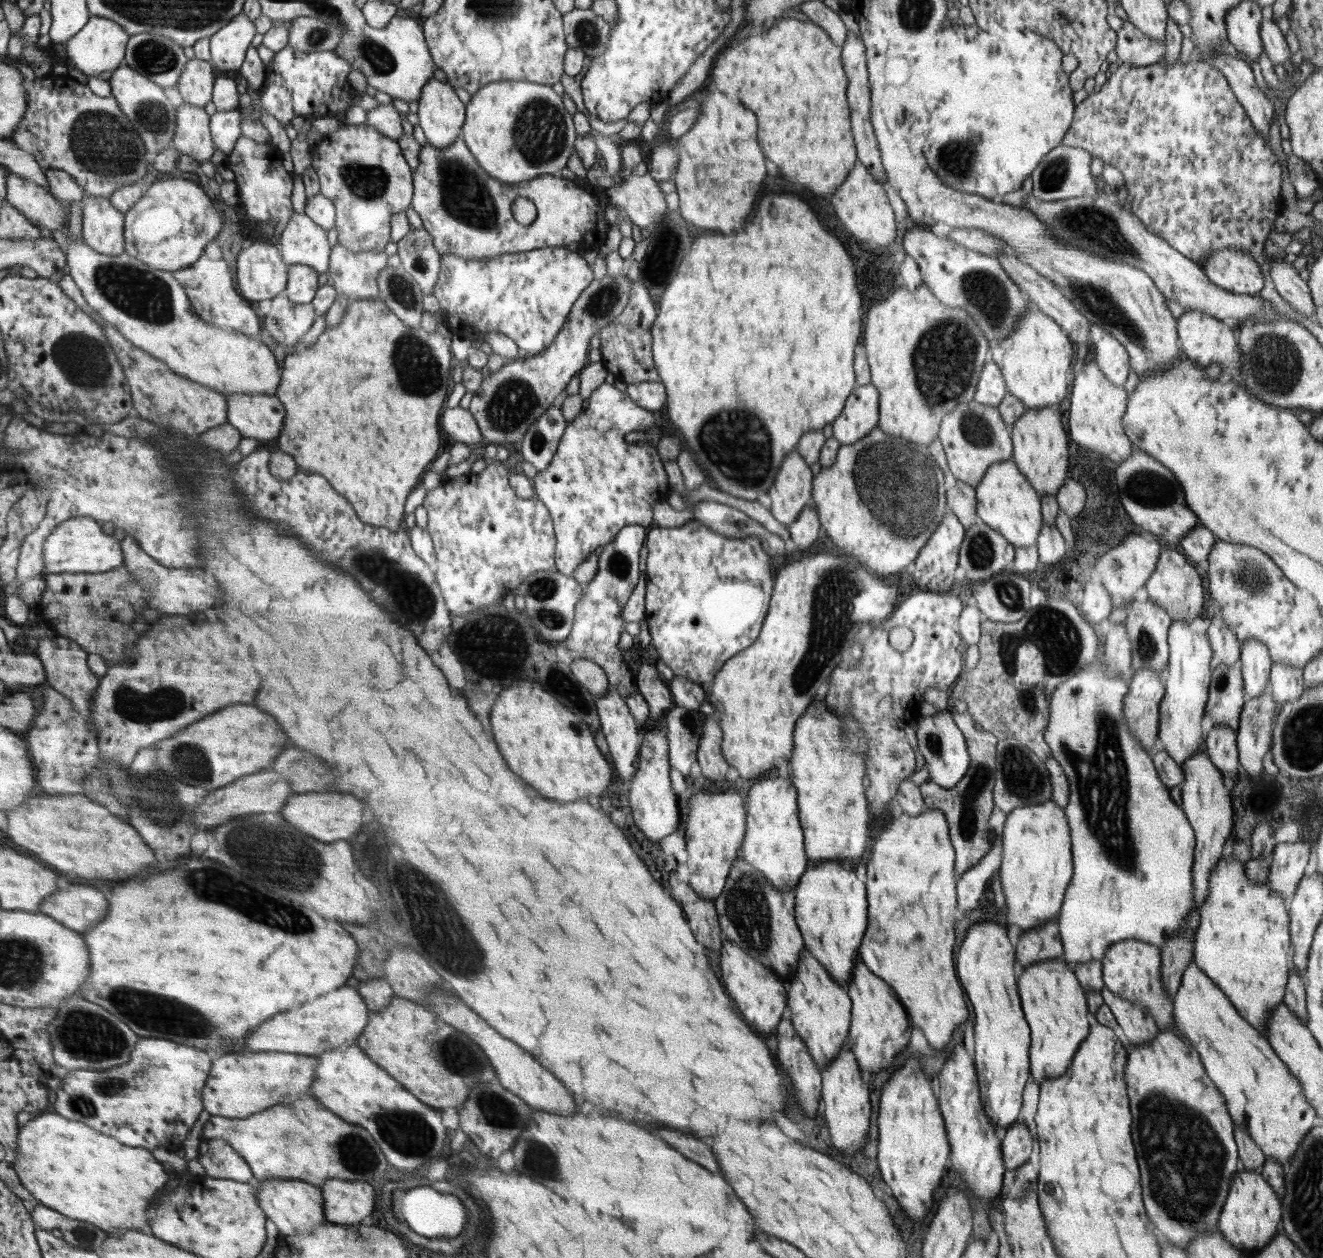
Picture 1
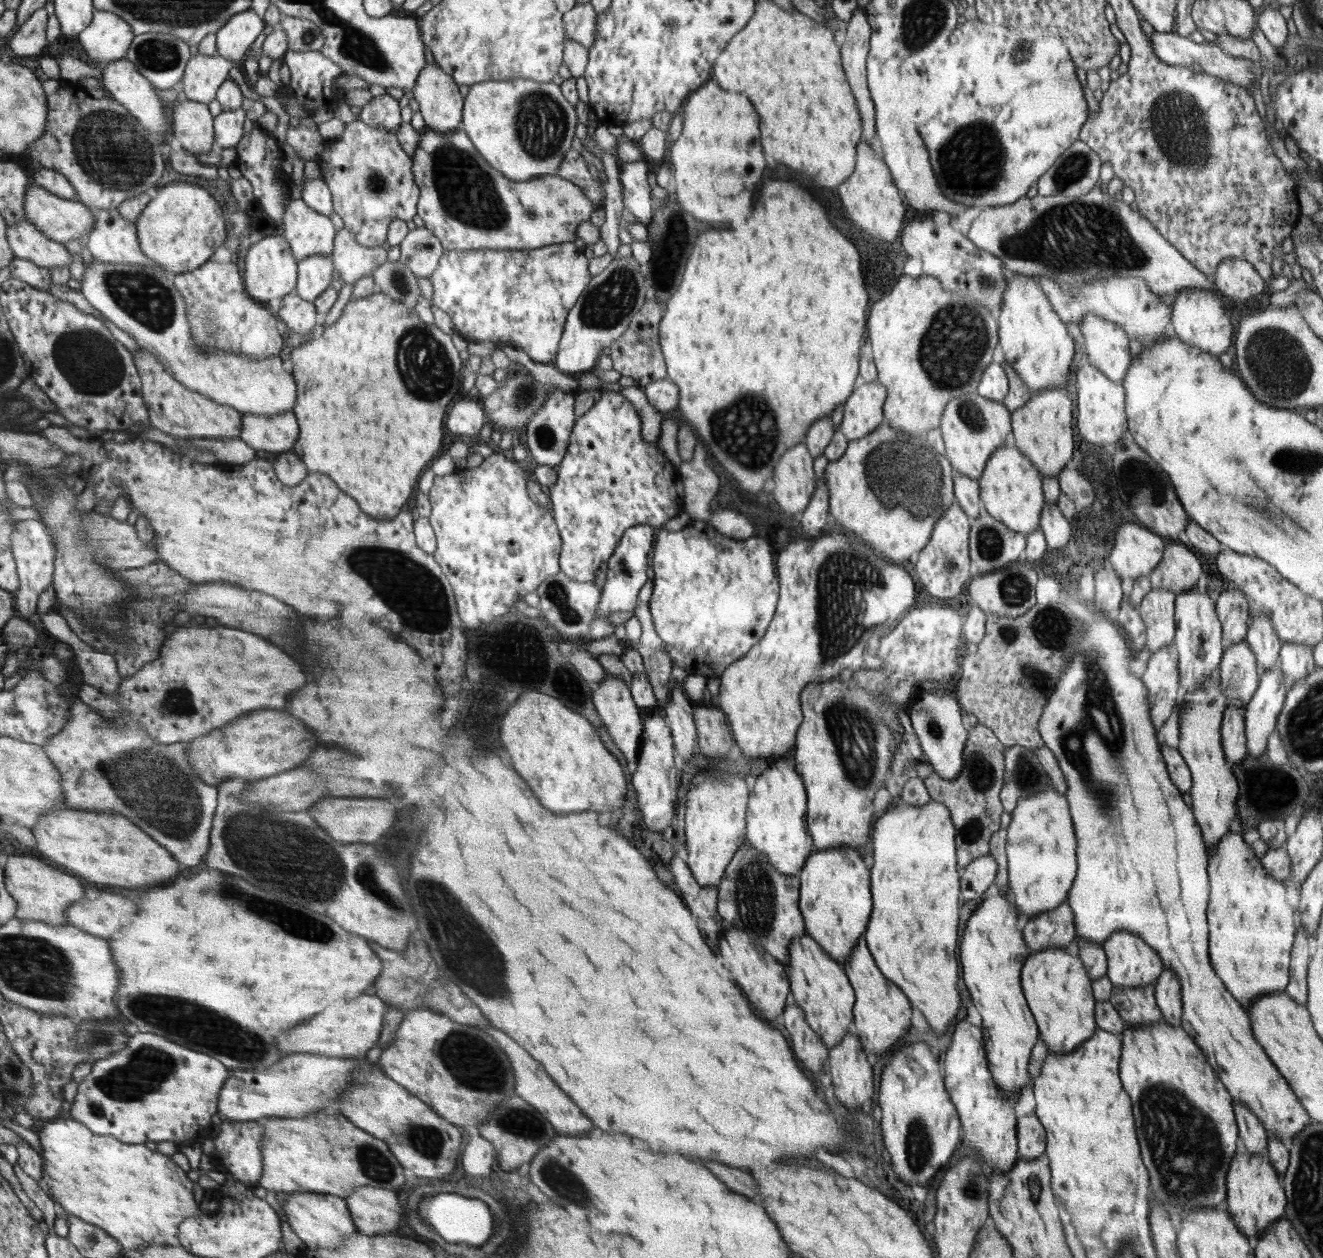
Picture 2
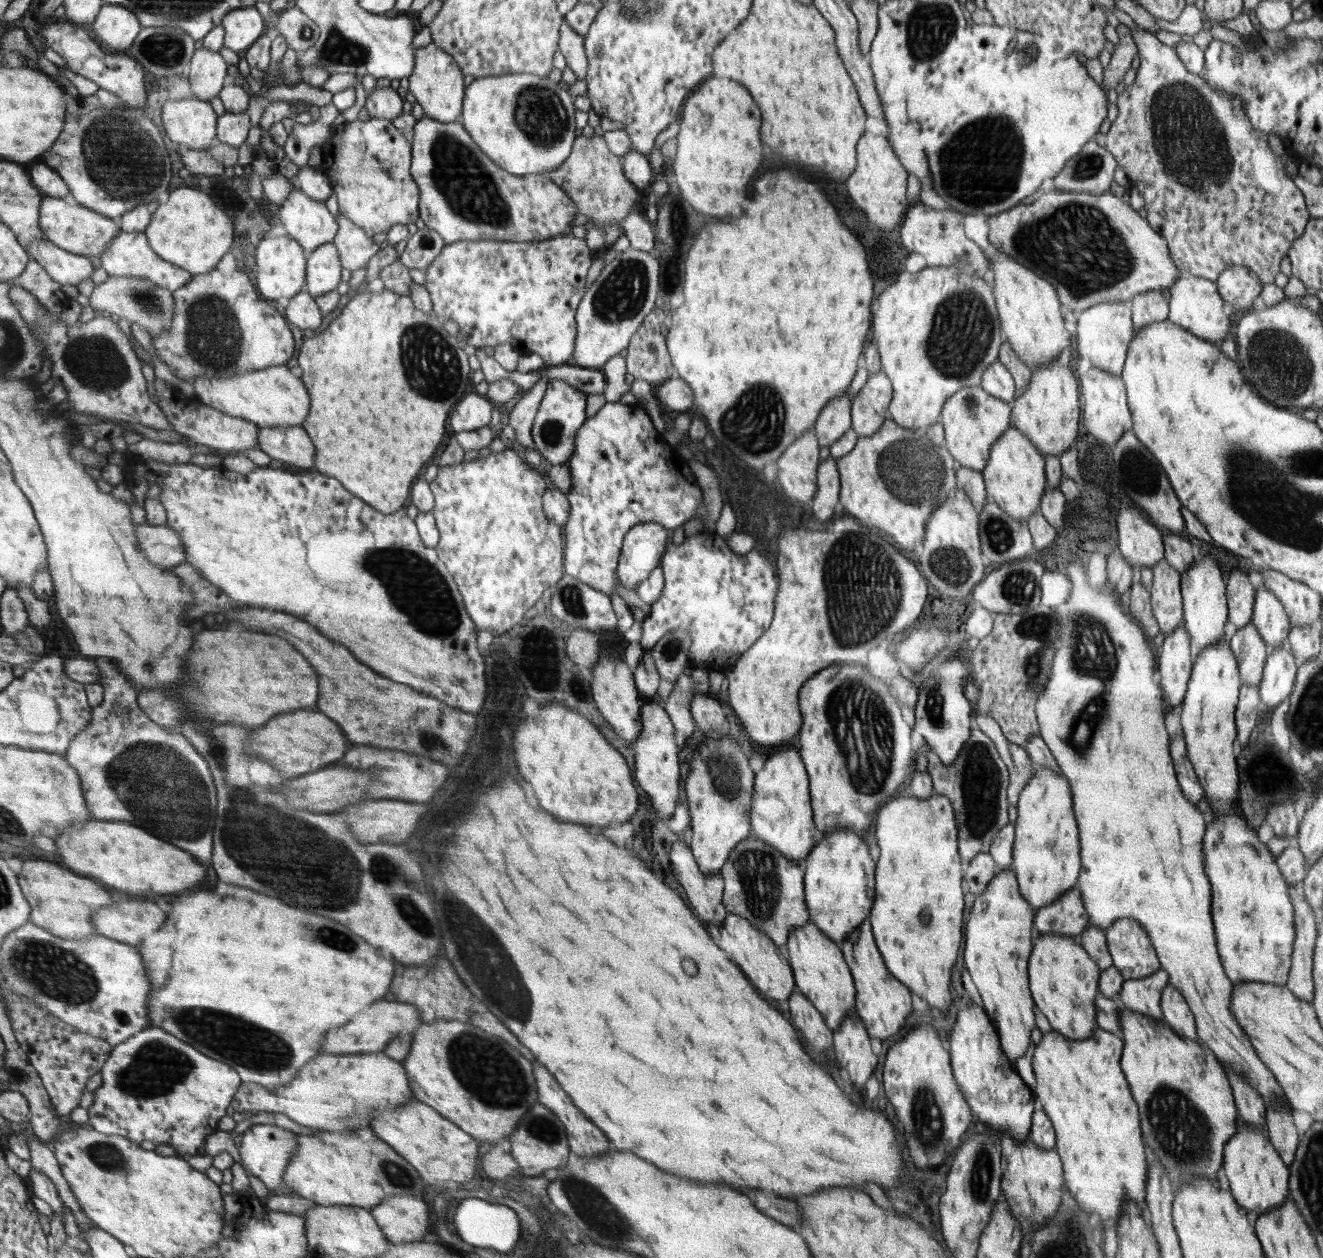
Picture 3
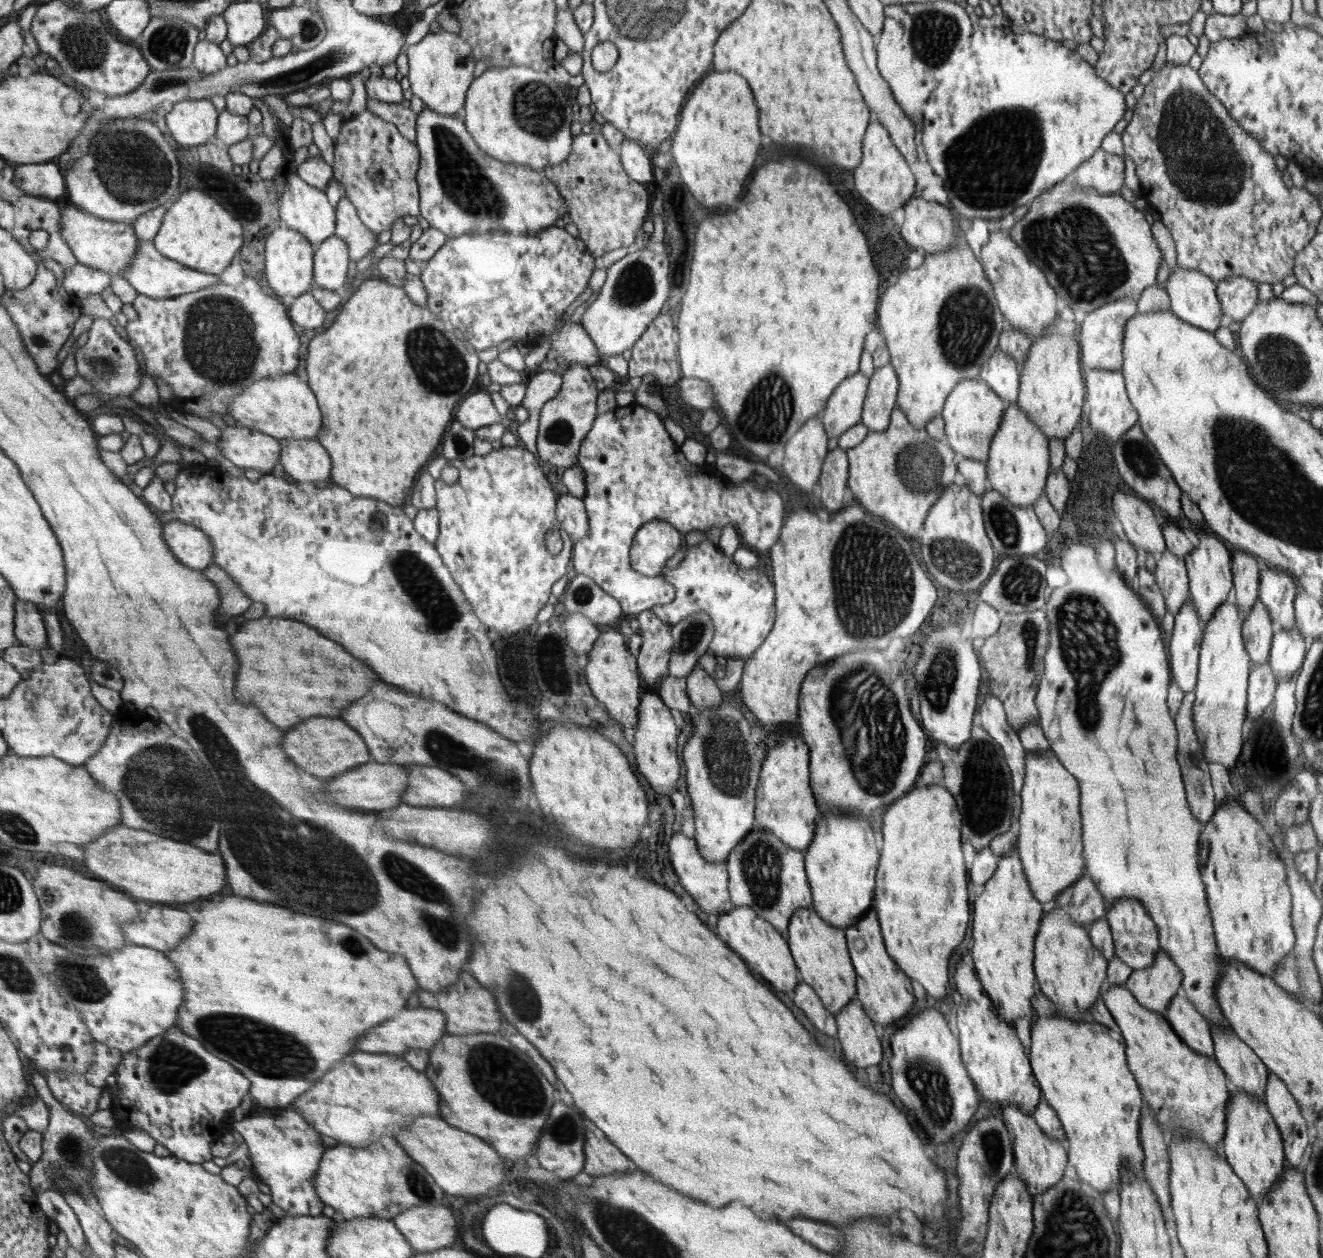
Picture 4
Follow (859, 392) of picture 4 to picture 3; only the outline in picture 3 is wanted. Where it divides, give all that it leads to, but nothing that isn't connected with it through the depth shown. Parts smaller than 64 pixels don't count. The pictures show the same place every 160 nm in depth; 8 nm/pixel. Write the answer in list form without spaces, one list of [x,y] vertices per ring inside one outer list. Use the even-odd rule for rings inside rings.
[[[846,390],[842,396],[830,400],[818,415],[814,430],[818,437],[819,445],[831,446],[839,438],[851,429],[852,417],[851,406],[852,396],[850,391]]]

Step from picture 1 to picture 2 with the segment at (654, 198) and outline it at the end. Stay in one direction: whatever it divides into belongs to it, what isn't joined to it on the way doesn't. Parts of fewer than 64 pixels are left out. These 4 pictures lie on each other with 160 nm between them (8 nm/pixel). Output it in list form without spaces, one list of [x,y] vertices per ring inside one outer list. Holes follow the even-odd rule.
[[[643,159],[625,164],[619,171],[625,208],[643,225],[652,219],[652,190],[648,184],[648,167]]]

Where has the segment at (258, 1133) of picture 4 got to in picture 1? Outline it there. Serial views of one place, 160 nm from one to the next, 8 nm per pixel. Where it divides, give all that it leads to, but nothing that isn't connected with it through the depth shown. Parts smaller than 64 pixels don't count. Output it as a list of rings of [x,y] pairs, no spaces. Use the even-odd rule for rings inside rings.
[[[202,1140],[197,1159],[205,1168],[205,1176],[243,1183],[255,1181],[250,1165],[226,1141]]]

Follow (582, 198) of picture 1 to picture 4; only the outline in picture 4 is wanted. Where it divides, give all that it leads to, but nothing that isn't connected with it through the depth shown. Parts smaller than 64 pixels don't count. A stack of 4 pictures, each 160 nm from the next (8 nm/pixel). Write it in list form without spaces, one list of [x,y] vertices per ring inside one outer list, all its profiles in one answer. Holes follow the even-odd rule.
[[[424,107],[423,110],[417,114],[417,137],[415,144],[420,149],[421,153],[421,167],[417,172],[417,183],[420,185],[421,195],[421,214],[430,224],[430,228],[440,230],[447,239],[458,238],[472,232],[483,233],[486,231],[506,232],[506,233],[530,233],[540,232],[542,230],[548,230],[548,226],[554,226],[556,220],[562,218],[562,214],[566,212],[566,204],[564,204],[564,197],[561,195],[557,185],[547,176],[546,170],[534,169],[529,170],[522,165],[513,165],[512,163],[498,162],[494,158],[490,158],[488,154],[477,145],[477,141],[473,139],[473,135],[468,131],[468,126],[462,119],[461,115],[446,116],[442,113],[436,112],[431,108]]]

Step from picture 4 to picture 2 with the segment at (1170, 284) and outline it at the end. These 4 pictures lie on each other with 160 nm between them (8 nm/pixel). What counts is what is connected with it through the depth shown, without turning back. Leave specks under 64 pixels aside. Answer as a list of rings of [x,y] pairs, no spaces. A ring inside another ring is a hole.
[[[1186,289],[1175,295],[1171,308],[1171,333],[1175,334],[1183,343],[1201,348],[1204,352],[1219,356],[1232,344],[1232,330],[1234,326],[1230,318],[1224,313],[1220,304],[1220,295],[1215,289]]]

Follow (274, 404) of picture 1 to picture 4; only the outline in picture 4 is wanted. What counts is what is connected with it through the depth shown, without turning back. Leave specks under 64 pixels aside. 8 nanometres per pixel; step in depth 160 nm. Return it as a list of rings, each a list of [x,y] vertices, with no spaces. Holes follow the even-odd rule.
[[[316,438],[281,439],[280,443],[280,472],[287,472],[305,486],[321,486],[332,481],[332,460]]]

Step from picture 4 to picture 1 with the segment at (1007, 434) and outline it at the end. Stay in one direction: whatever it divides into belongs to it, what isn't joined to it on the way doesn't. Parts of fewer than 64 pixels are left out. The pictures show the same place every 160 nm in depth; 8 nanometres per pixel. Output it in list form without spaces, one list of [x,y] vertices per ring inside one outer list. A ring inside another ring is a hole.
[[[1015,460],[992,463],[975,489],[977,516],[984,524],[1002,534],[1015,548],[1024,548],[1037,542],[1044,524],[1041,511],[1041,496],[1019,471]]]

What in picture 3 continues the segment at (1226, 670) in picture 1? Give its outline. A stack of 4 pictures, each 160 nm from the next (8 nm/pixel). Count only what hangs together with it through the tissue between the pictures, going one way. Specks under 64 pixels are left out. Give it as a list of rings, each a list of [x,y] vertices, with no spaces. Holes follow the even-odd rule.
[[[1250,621],[1239,628],[1229,645],[1239,666],[1242,685],[1260,684],[1268,652],[1256,625]]]

